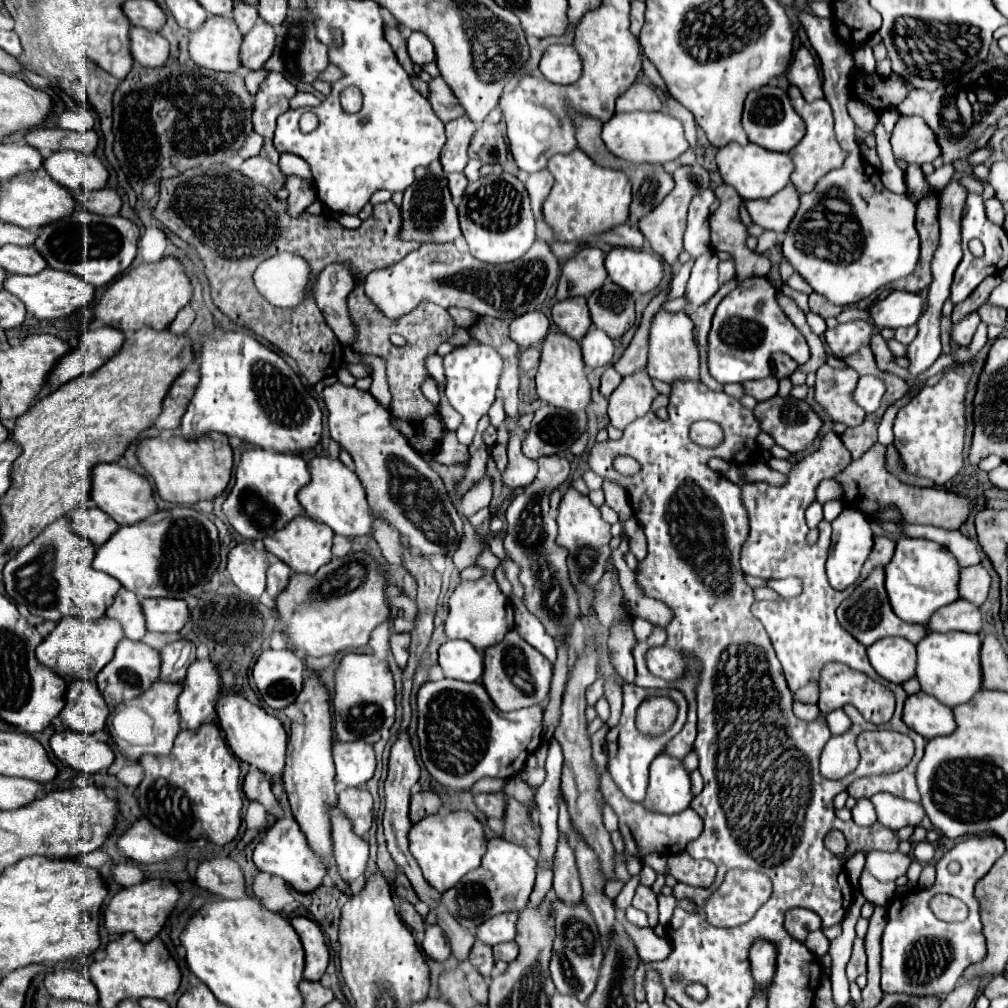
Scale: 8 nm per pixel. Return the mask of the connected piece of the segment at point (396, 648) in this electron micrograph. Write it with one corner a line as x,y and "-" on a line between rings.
402,632
402,634
392,634
392,638
390,638
390,646
392,646
394,660
398,662
398,666
400,666
400,668
404,668
404,666
406,666
406,662
408,662
410,634
408,634
408,632

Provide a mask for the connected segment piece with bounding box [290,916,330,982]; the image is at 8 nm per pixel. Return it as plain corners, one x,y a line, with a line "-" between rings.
294,916
290,920
290,924
298,932
302,944
304,944
304,950
306,950
304,978
318,982
330,962
330,952
328,952
324,934
316,922
312,922
310,918
304,918
304,916

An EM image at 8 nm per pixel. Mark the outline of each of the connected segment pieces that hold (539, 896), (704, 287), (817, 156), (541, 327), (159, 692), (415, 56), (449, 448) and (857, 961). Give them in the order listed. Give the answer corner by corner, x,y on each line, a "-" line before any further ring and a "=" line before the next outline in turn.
538,868
536,886
534,886
534,892
530,896
530,902
540,904
540,900
544,900
544,894
548,894
550,888
552,888
552,872
548,868
=
706,252
700,258
696,258
692,266
692,274
686,288
686,298
692,308
698,308
708,298
712,298
718,290
718,262
720,258
716,252
=
796,86
788,88
788,98
792,100
792,108
796,108
796,114
806,124
804,138
798,142
796,148
790,150
790,158
794,162
792,184
796,186
798,192
810,192
818,178
822,178
826,172
830,172
832,168
838,168
844,162
844,150
836,142
834,118
832,118
832,110
830,110
830,104
828,104
826,98
820,98
820,100
814,100
814,102
806,102
800,96
800,90
=
530,310
510,322
508,336
524,350
542,342
548,334
548,328
550,328
548,318
538,310
=
154,682
148,692
132,700
132,704
146,710
154,720
154,742
146,746
134,746
126,742
120,744
120,752
128,760
138,760
144,752
148,754
168,754
176,734
180,732
180,712
176,712
176,700
182,692
182,684
=
412,32
412,36
408,38
408,54
418,66
434,62
434,46
422,32
=
445,430
445,444
445,454
441,454
441,460
434,458
436,462
446,465
468,462
470,458
468,447
459,443
454,431
=
855,937
852,947
852,955
850,962
848,962
848,968
846,968
846,974
848,974
848,980
854,982
860,974
866,974
866,951
864,939

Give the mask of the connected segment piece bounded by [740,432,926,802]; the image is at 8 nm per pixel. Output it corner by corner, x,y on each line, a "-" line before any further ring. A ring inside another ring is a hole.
829,432
821,439
820,448
816,452
812,452
810,456
804,456
800,462
796,462
796,466
788,474
786,486
778,488
778,486
766,484
766,482
742,484
742,488
740,488
742,490
742,504
750,514
750,534
748,534
748,538
742,546
740,564
742,564
742,570
746,572
746,575
760,576
760,578
788,578
788,576
802,578
804,590
802,590
800,596
790,598
790,600
782,600
782,602
766,602
764,600
764,602
752,604
752,614
766,628
792,692
796,692
798,688
802,688
810,680
818,678
820,670
826,662
844,662
850,668
866,672
870,678
878,680
880,684
884,684
886,688
890,688
896,694
896,712
894,712
892,720
886,722
882,728
896,730
900,734
910,736
916,744
916,756
900,772
888,774
886,784
878,784
878,792
888,792
888,794
894,794
894,796
904,798
904,800
920,802
914,772
916,772
916,764
920,762
920,758
924,754
926,740
920,738
914,730
910,730
902,722
902,706
904,706
904,700
906,700
904,688
900,684
886,682
882,676
878,676
876,670
868,662
866,646
856,642
854,636
850,636
840,626
840,622
836,620
838,604
852,594
854,586
846,588
844,592
838,592
828,584
824,562
826,562
828,550
830,550
830,530
832,530
830,522
823,519
822,526
818,526
818,530
820,530
818,542
814,546
806,544
808,526
806,526
806,520
804,520
804,512
816,500
818,484
824,478
838,476
850,462
852,462
850,452
842,444
840,436
834,432

